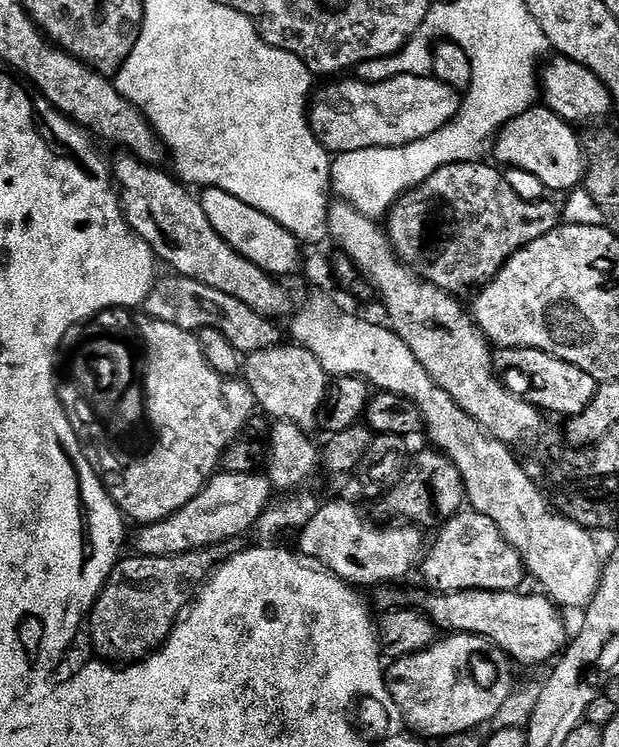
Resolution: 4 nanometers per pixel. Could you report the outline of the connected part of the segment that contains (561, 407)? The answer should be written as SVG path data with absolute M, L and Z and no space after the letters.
M500 348L495 353L494 364L497 369L509 368L512 372L521 372L528 379L529 392L527 399L541 413L553 412L556 416L571 418L582 414L586 406L596 396L598 381L590 378L586 370L578 370L578 366L570 366L570 362L562 362L562 358L554 358L542 350L533 348Z

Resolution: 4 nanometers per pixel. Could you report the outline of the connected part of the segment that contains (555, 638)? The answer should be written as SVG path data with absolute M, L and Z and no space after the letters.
M458 590L446 593L429 591L422 612L441 633L465 632L486 638L494 642L494 646L501 648L517 665L555 661L570 640L570 632L564 629L564 620L560 617L561 609L543 594L523 596L522 593L520 590Z

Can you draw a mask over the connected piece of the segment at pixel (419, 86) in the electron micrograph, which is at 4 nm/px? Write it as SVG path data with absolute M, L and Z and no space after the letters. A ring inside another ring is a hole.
M431 74L395 76L377 84L355 78L344 79L348 78L325 83L328 85L321 92L319 89L310 100L312 132L320 145L332 154L406 146L442 130L460 109L461 93Z

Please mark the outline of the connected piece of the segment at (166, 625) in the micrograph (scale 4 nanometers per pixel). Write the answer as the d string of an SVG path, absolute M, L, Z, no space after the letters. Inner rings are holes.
M241 537L228 539L214 547L203 548L198 551L188 551L186 554L172 556L142 556L132 554L132 557L123 557L116 564L105 582L102 591L95 600L86 622L86 628L92 640L95 653L106 652L112 656L124 658L126 662L143 661L153 650L160 647L172 629L181 619L182 613L196 599L209 574L220 564L244 550L246 544Z

